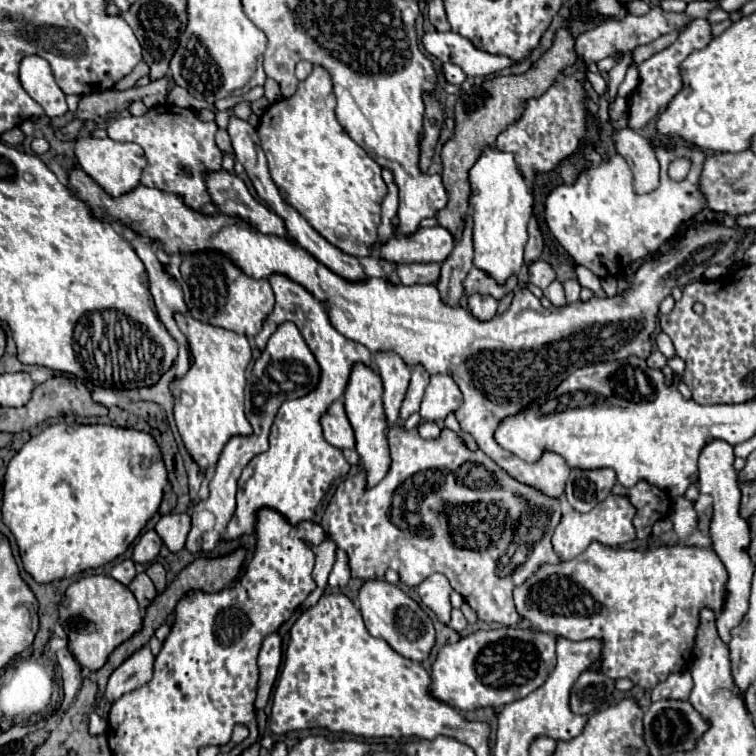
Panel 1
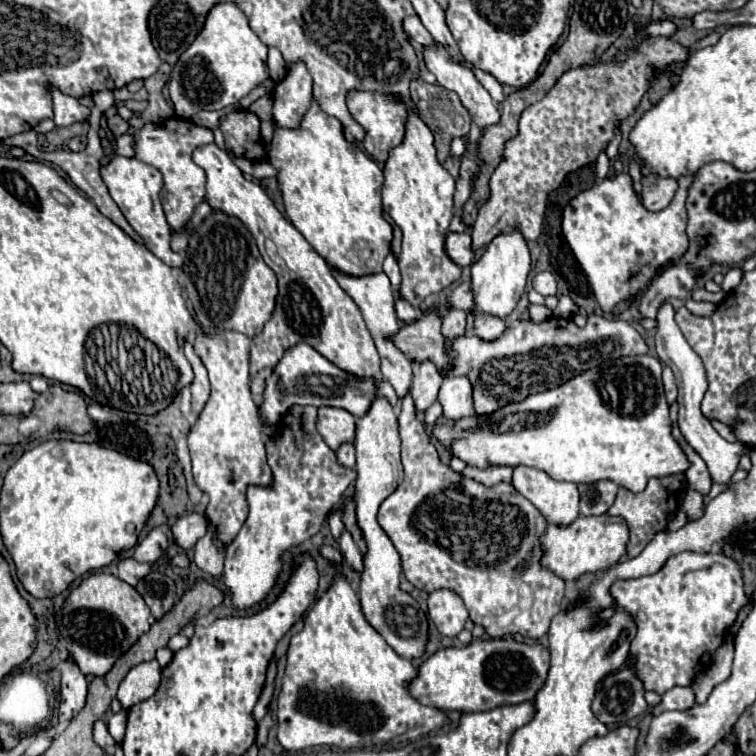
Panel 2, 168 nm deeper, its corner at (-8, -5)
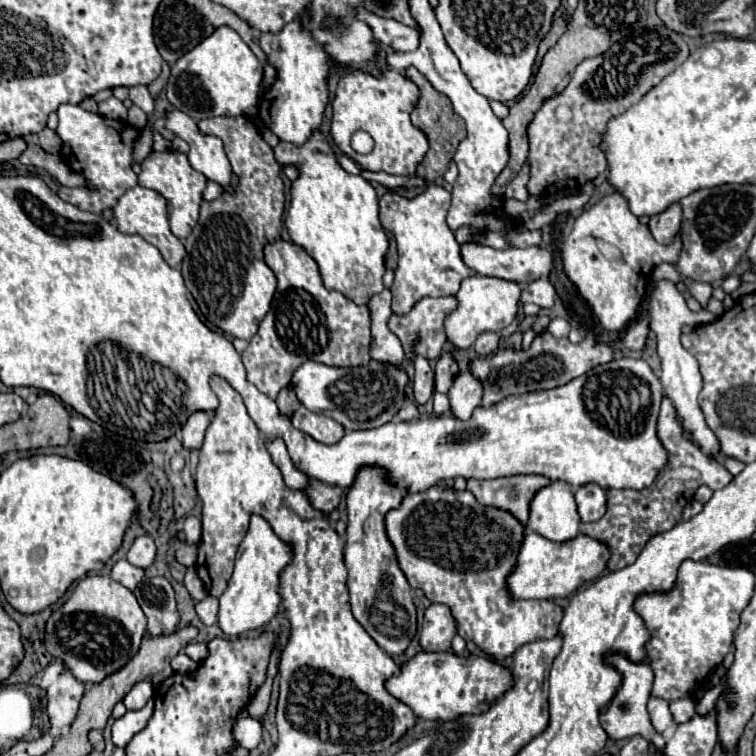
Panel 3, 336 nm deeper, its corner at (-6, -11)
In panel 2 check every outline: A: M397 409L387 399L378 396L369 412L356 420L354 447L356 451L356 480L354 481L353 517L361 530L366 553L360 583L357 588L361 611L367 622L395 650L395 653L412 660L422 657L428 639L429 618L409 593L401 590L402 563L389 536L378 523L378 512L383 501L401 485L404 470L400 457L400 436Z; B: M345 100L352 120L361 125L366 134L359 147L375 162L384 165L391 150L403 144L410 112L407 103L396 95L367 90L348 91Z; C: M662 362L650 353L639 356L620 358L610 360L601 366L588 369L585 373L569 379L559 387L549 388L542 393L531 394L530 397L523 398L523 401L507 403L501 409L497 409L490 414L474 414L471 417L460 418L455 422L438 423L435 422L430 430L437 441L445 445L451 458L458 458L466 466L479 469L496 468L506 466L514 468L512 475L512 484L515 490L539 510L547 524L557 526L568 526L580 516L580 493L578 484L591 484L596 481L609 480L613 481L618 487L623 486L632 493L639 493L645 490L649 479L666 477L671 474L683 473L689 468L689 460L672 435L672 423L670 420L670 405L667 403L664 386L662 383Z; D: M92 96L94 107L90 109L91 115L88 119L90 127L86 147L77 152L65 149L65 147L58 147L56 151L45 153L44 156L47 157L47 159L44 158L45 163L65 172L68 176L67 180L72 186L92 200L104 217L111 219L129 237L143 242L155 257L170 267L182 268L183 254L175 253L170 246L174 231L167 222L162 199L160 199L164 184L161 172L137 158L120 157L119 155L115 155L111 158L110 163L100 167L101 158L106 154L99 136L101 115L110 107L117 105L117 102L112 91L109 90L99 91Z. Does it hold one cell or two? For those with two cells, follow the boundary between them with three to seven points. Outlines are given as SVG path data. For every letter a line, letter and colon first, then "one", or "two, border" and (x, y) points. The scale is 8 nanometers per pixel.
A: one
B: one
C: two, border (514, 468), (517, 465), (540, 468), (555, 479), (577, 484)
D: two, border (100, 167), (100, 176), (107, 187), (108, 194), (127, 223), (142, 241)

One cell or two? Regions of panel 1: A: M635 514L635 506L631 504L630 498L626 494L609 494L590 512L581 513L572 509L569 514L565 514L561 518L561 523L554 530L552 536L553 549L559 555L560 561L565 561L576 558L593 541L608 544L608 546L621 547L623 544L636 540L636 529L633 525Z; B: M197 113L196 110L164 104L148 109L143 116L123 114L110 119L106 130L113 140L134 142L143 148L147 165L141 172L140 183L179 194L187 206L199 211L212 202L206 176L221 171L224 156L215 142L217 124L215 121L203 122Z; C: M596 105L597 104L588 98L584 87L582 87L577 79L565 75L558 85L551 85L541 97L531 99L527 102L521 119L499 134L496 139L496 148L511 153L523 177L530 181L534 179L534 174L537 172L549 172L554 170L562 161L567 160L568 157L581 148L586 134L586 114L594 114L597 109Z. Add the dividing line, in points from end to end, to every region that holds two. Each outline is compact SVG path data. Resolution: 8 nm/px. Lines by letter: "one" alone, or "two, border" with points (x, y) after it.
A: one
B: one
C: one

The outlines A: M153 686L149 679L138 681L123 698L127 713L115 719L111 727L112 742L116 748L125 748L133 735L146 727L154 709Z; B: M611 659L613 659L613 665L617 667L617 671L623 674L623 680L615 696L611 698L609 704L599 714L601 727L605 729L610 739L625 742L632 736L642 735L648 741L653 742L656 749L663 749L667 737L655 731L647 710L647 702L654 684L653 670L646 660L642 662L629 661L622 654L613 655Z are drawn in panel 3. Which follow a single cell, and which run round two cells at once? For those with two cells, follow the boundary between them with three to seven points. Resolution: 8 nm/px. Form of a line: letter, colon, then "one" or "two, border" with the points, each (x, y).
A: two, border (151, 700), (141, 708), (127, 710)
B: one

